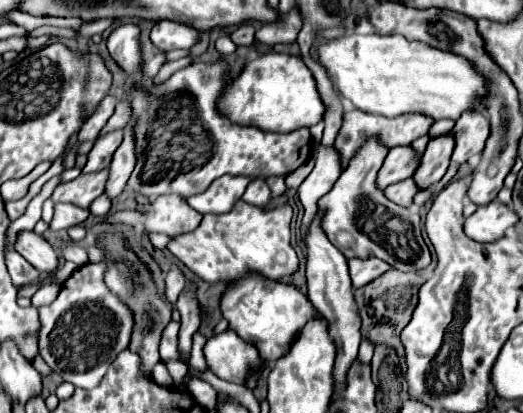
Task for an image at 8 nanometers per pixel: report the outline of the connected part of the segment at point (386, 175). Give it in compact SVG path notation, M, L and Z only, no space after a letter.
M411 146L391 148L381 166L381 174L377 174L377 186L381 186L381 190L385 190L393 182L411 178L417 164L419 164L419 156L411 150Z

